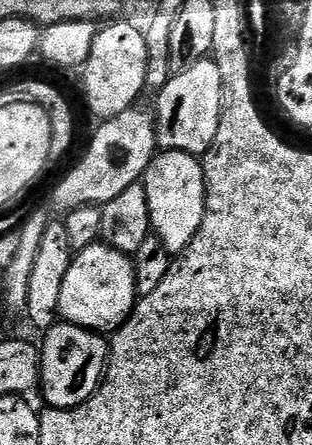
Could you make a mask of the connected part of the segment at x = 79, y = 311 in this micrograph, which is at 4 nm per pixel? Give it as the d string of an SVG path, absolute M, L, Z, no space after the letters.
M100 241L89 245L89 249L78 252L69 265L69 273L65 273L65 285L61 285L61 305L59 314L66 322L78 327L88 327L90 331L111 333L122 327L123 323L135 310L137 302L137 281L135 280L134 258L117 249L108 247Z

